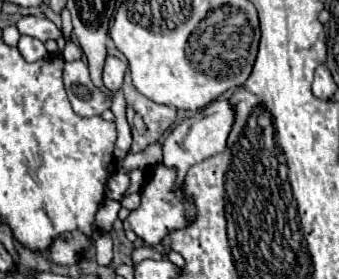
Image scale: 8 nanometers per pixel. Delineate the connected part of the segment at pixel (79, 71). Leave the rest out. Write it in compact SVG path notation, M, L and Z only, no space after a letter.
M85 61L65 63L63 81L77 115L93 117L111 107L111 101L107 101L107 97L103 97L103 93L99 93L99 89L95 89L95 85L91 83Z

